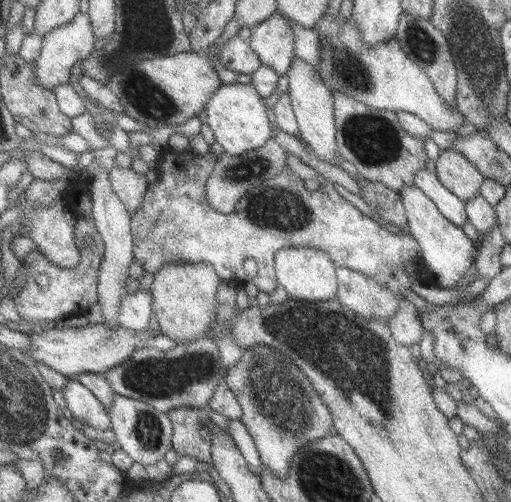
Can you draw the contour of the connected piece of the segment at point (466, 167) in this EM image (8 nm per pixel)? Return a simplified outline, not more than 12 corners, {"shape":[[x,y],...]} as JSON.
{"shape":[[440,150],[436,179],[458,200],[485,179],[460,152]]}

